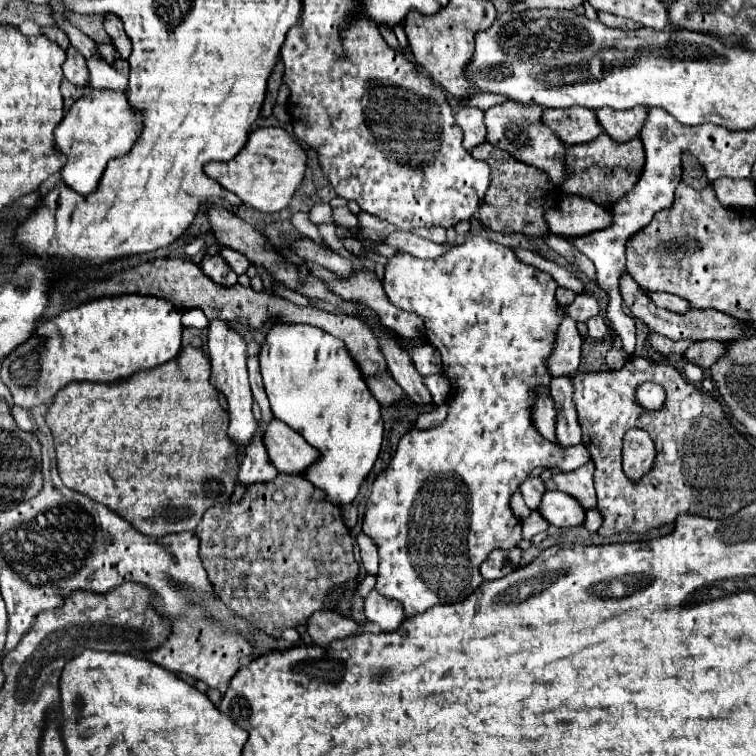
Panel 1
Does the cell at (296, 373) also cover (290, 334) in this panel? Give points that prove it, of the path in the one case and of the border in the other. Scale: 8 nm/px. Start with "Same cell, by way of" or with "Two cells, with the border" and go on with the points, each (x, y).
Same cell, by way of (295, 354)

